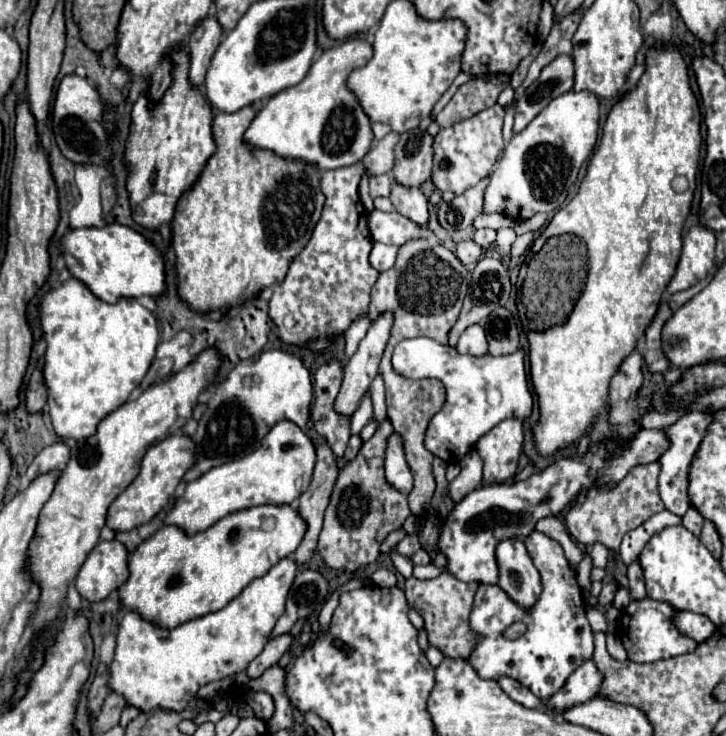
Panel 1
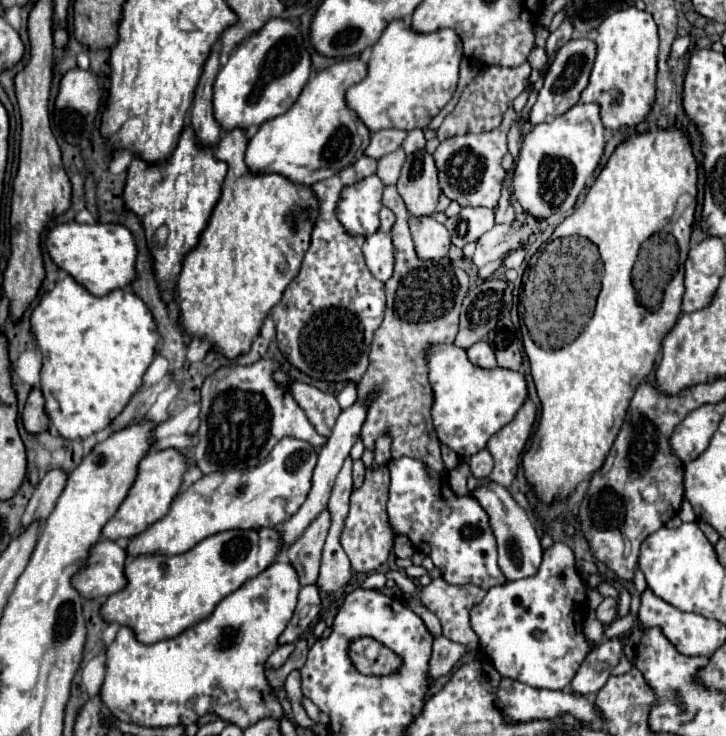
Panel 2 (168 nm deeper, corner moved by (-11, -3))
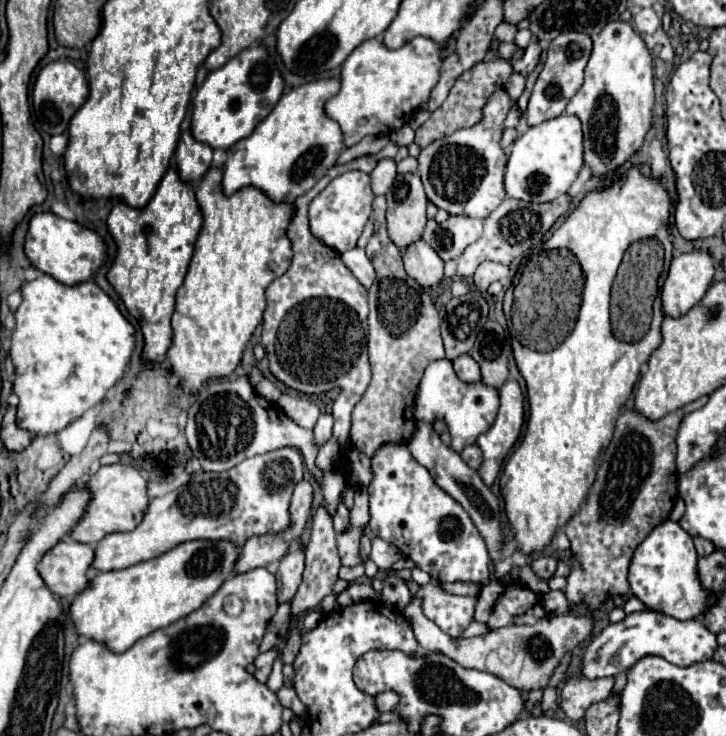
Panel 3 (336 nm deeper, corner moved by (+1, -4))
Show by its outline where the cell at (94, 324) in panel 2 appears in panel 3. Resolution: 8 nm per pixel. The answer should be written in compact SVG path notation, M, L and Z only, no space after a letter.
M48 274L38 276L32 282L24 282L22 304L14 312L16 328L10 336L10 360L16 368L16 380L12 392L18 396L16 424L30 434L54 434L66 428L74 418L100 404L104 394L122 378L132 350L134 350L134 326L120 314L118 306L104 294L92 280L76 286L66 286Z

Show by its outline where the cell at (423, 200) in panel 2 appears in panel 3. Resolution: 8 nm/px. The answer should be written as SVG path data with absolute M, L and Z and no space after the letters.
M402 174L386 194L388 200L388 236L404 252L422 238L426 226L428 198L416 174Z

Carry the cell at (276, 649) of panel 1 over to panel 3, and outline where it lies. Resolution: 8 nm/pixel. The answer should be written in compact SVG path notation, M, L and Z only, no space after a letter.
M268 650L264 654L258 654L256 660L254 660L254 666L256 666L256 672L254 672L254 678L260 680L260 682L266 682L270 672L272 672L272 662L276 658L278 650Z

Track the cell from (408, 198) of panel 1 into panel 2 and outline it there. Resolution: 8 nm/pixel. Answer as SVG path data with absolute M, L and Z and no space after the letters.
M410 215L408 225L420 259L442 259L448 255L450 235L446 227L434 219L434 215Z

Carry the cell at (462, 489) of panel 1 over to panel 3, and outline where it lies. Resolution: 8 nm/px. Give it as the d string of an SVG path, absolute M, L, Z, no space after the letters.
M472 444L472 446L464 448L460 456L462 456L462 458L464 458L464 462L466 462L470 468L474 468L474 470L478 470L478 468L480 468L480 464L482 464L482 452L480 452L480 448L478 448L476 444Z

